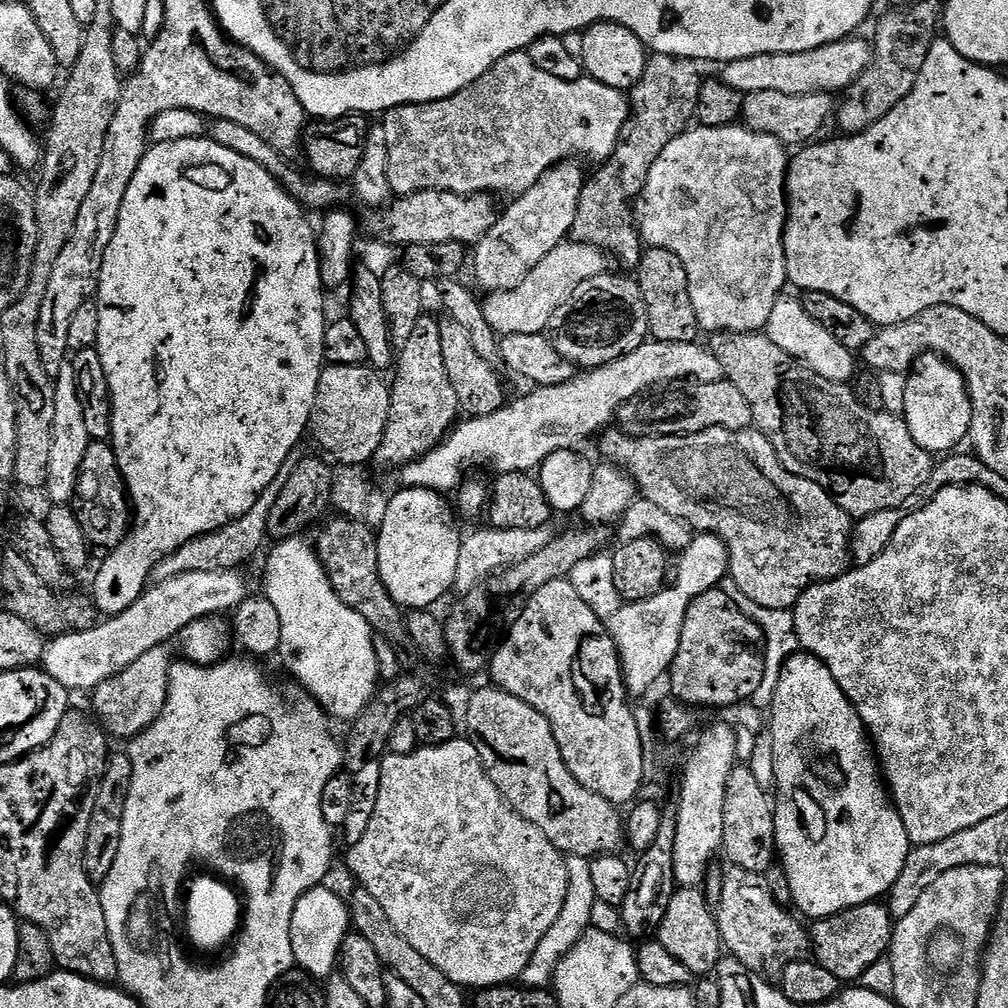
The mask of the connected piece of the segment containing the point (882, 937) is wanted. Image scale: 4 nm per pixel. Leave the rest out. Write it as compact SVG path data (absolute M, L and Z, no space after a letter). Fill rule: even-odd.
M873 902L842 910L833 916L823 916L810 928L810 952L834 978L842 982L856 982L874 962L885 959L892 946L892 915L883 903ZM852 980L852 981L848 981Z

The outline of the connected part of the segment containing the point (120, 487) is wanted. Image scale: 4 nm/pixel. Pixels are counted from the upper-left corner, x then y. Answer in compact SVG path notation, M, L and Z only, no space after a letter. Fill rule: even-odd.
M108 440L89 443L86 458L82 458L75 499L81 500L80 505L75 505L74 511L82 526L82 534L86 534L93 549L111 550L124 541L130 531L130 497L124 486L124 475L120 473L116 451Z

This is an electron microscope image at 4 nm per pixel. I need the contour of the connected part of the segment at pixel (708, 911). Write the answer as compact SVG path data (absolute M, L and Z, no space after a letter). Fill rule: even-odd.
M677 887L670 902L670 910L666 910L666 918L662 918L662 926L658 933L660 944L666 946L666 950L670 950L670 954L674 954L674 958L678 958L678 962L682 962L682 966L686 966L686 970L690 970L696 978L711 977L719 969L722 959L722 941L716 913L713 905L708 903L710 903L709 897L700 888Z

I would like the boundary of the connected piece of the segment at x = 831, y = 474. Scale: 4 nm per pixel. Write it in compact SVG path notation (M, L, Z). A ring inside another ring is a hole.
M714 332L711 333L710 340L712 340L710 341L710 347L714 358L718 358L718 362L722 362L722 370L726 379L734 386L738 386L738 390L742 390L742 398L746 398L746 402L750 402L755 431L761 432L770 442L770 446L774 446L782 466L786 466L786 470L790 470L790 474L798 474L802 478L822 486L822 490L831 494L834 502L838 502L838 506L842 506L842 510L846 510L848 516L859 518L870 514L878 514L878 510L903 509L905 507L904 503L907 500L914 499L923 490L924 484L926 488L926 485L931 481L934 467L933 453L922 450L922 446L918 446L918 442L914 442L908 425L899 415L886 411L866 410L866 406L862 406L862 402L858 402L858 398L852 393L848 384L835 384L818 374L814 374L814 370L810 370L804 364L799 364L793 356L786 354L786 350L774 346L774 342L770 342L770 338L764 332Z

